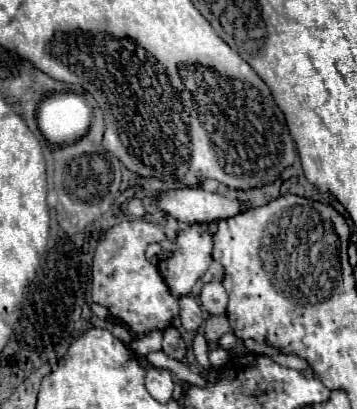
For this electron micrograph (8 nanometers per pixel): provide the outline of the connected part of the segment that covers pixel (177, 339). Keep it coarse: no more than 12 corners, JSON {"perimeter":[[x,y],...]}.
{"perimeter":[[171,326],[163,336],[163,352],[169,358],[185,358],[185,342]]}

